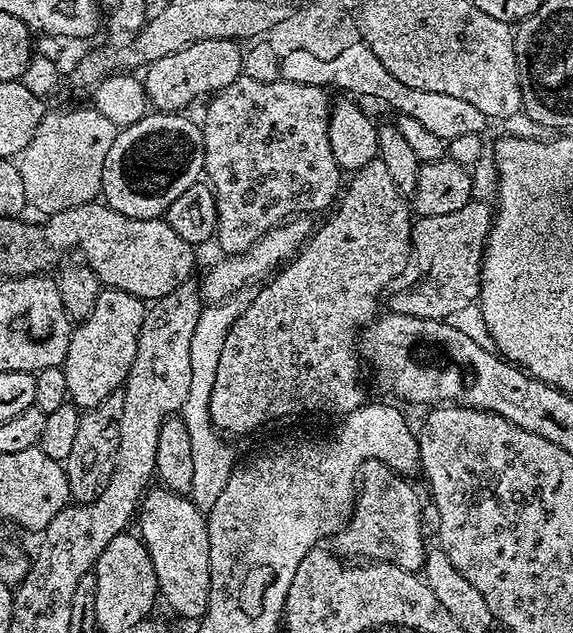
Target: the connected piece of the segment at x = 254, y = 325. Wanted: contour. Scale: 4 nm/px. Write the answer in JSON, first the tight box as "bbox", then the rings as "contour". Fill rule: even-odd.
{"bbox":[209,158,414,436],"contour":[[[379,158],[366,162],[362,170],[351,173],[348,189],[339,197],[335,205],[332,217],[328,224],[324,224],[313,231],[308,243],[300,249],[298,255],[294,256],[290,263],[286,264],[268,283],[256,297],[247,303],[241,316],[230,326],[229,333],[226,334],[226,342],[223,343],[221,358],[218,359],[218,370],[214,377],[214,386],[210,391],[209,417],[213,427],[218,433],[232,436],[244,436],[247,432],[252,432],[255,428],[260,428],[263,424],[268,424],[271,420],[280,420],[283,416],[300,416],[303,412],[321,412],[324,416],[336,416],[343,418],[348,413],[355,411],[365,403],[364,392],[360,389],[360,364],[361,357],[358,355],[358,330],[372,323],[377,319],[376,299],[399,278],[404,272],[404,267],[410,264],[410,241],[412,238],[412,226],[414,223],[413,213],[406,203],[405,197],[394,186],[394,180],[386,171],[386,162]]]}

